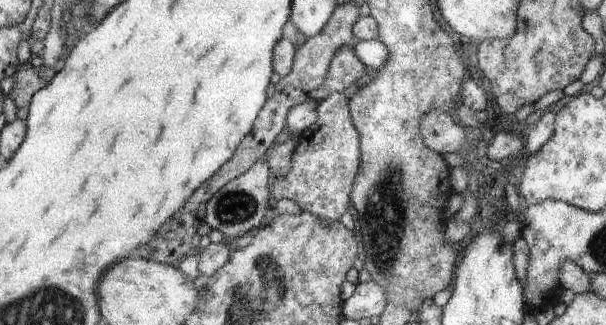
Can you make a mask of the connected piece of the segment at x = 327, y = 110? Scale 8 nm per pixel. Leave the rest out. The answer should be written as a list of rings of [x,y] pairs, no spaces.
[[[342,92],[328,94],[316,108],[316,122],[300,136],[292,166],[284,176],[271,176],[273,202],[288,199],[302,211],[321,219],[340,221],[350,206],[350,193],[360,168],[360,136],[352,124],[349,101]]]

